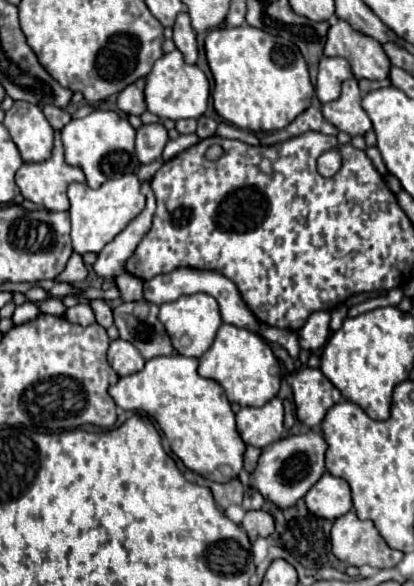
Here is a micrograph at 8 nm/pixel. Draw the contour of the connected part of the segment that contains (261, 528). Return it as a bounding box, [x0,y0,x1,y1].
[241,510,273,540]

